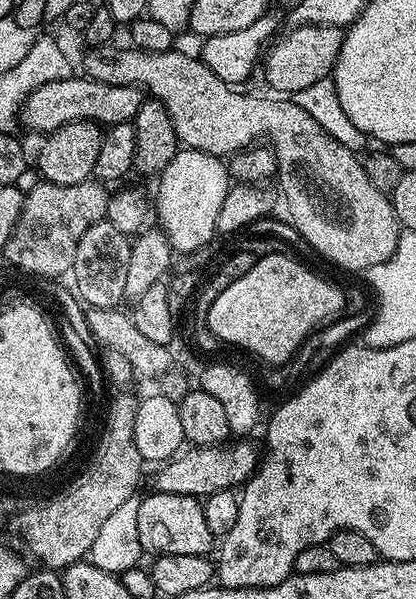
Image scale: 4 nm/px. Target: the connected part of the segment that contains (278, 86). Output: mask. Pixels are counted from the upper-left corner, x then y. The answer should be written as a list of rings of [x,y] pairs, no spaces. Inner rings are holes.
[[[296,25],[289,31],[291,33],[284,34],[278,42],[274,41],[269,46],[264,57],[266,81],[278,95],[293,95],[312,86],[312,83],[329,78],[340,55],[344,36],[343,30],[337,25]]]

